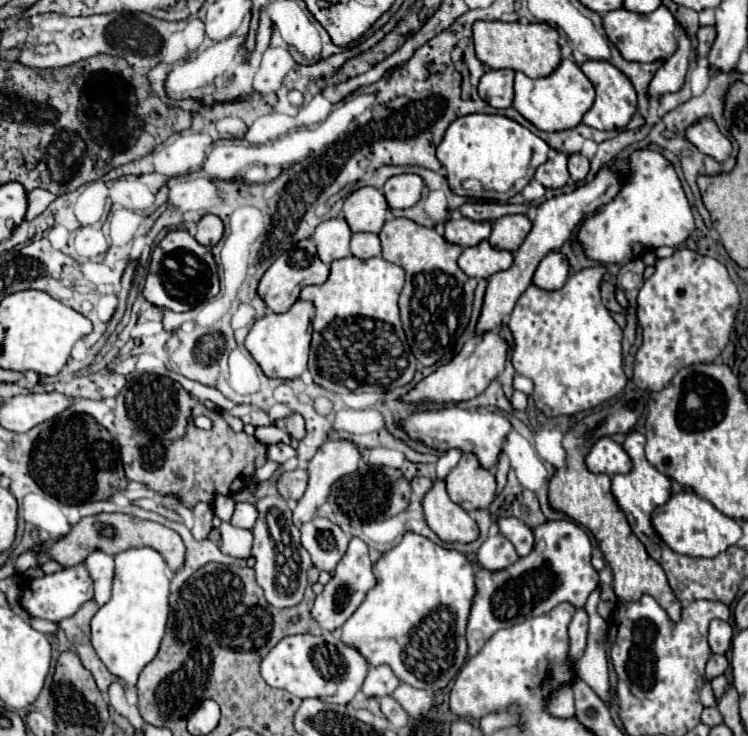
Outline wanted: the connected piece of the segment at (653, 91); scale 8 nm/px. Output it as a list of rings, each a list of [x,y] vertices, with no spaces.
[[[680,29],[678,49],[656,71],[656,75],[654,75],[654,79],[650,81],[650,87],[648,87],[648,97],[662,97],[666,93],[676,93],[676,91],[682,89],[686,69],[688,69],[688,63],[690,63],[690,51],[692,51],[692,43],[690,43],[688,35]]]

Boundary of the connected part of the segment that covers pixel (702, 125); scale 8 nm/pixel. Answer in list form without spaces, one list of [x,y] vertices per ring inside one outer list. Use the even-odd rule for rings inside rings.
[[[702,119],[700,123],[692,125],[688,131],[686,131],[686,137],[690,143],[694,143],[702,153],[718,159],[718,161],[724,161],[732,149],[730,141],[718,131],[718,127],[714,125],[712,119]]]

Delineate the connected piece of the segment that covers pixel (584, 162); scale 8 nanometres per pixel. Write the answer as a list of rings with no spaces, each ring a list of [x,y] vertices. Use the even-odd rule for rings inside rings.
[[[574,153],[568,157],[568,171],[574,181],[582,181],[582,179],[586,179],[586,175],[590,171],[590,161],[584,155]]]

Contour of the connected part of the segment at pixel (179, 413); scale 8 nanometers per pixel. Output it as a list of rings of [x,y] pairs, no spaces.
[[[138,375],[130,379],[124,389],[116,397],[116,439],[120,443],[120,455],[124,463],[126,477],[130,481],[140,481],[156,493],[176,493],[182,497],[186,507],[194,507],[198,501],[212,503],[216,495],[234,495],[250,483],[250,477],[256,467],[266,461],[266,445],[262,445],[254,435],[234,433],[228,423],[222,419],[218,411],[208,411],[208,417],[214,419],[214,427],[210,431],[202,431],[192,423],[192,407],[194,399],[182,389],[180,383],[162,377],[162,375]]]

